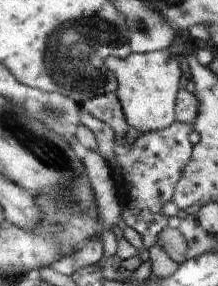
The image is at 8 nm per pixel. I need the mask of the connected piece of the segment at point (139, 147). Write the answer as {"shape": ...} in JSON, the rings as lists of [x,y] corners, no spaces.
{"shape":[[[115,93],[91,98],[83,108],[111,124],[115,132],[115,156],[121,180],[116,184],[122,208],[121,220],[143,238],[143,246],[149,250],[155,245],[161,230],[168,226],[167,216],[162,212],[163,204],[172,200],[175,186],[191,160],[193,145],[189,142],[189,132],[192,126],[175,122],[164,130],[141,133],[138,138],[128,141],[126,134],[129,127]]]}

